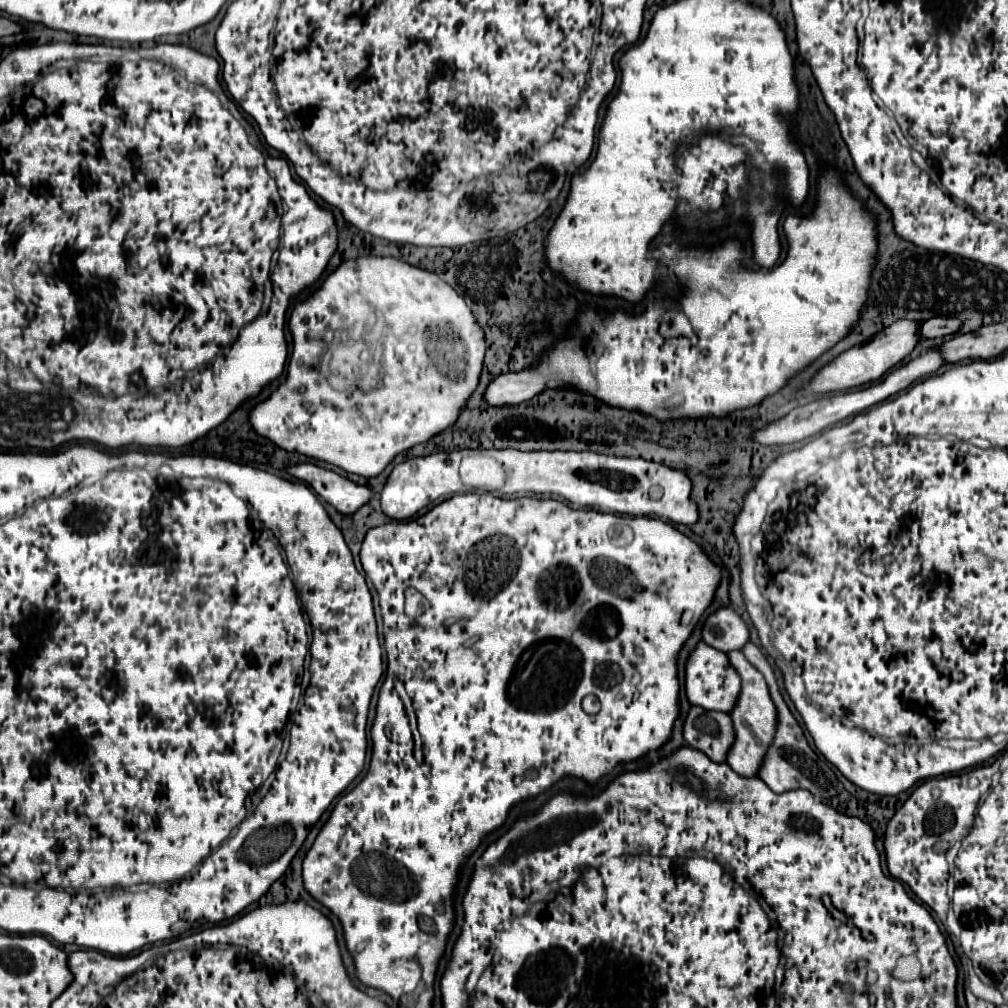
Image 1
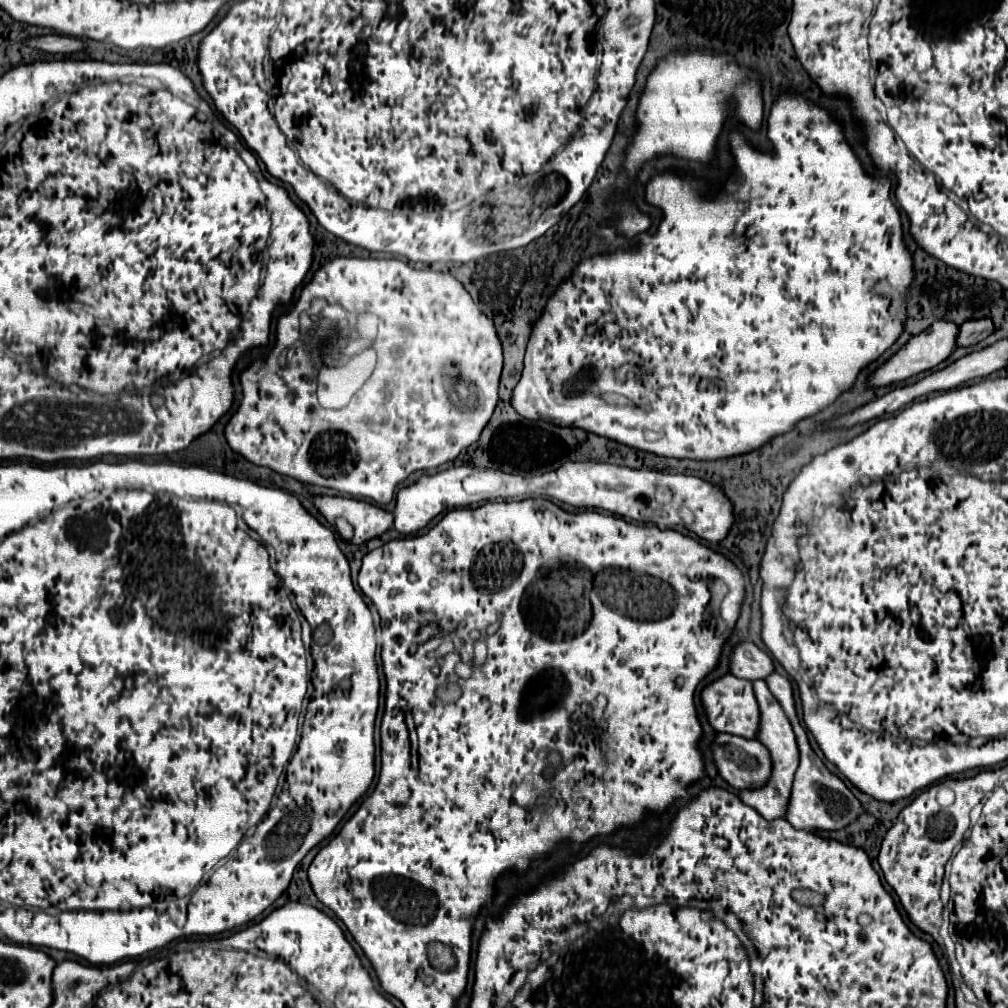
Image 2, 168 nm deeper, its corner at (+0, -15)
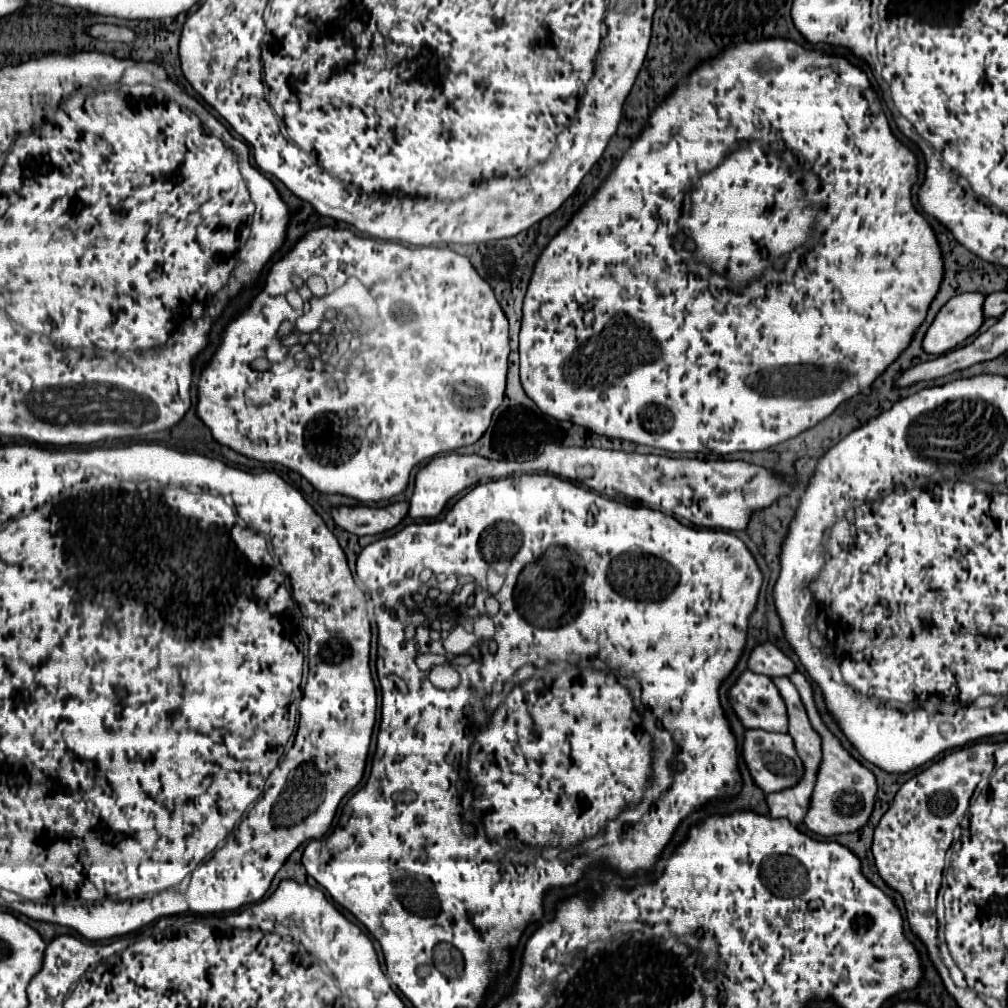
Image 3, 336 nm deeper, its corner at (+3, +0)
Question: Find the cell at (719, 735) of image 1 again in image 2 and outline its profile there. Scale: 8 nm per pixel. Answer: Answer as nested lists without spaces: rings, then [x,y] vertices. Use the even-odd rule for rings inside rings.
[[[717,732],[711,756],[719,776],[733,788],[749,788],[769,776],[769,752],[757,740]]]

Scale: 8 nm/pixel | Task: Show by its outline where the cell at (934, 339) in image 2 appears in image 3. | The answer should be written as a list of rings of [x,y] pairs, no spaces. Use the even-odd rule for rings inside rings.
[[[984,293],[952,297],[936,315],[924,337],[924,351],[942,355],[972,337],[984,323]]]

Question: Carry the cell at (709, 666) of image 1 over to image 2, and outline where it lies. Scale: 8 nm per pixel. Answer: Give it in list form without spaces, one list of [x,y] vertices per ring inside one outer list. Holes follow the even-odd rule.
[[[725,674],[703,688],[701,702],[703,702],[703,710],[709,724],[717,732],[729,732],[743,738],[753,738],[753,732],[757,732],[759,708],[757,708],[757,700],[753,696],[753,688],[749,680],[741,680],[733,674]]]

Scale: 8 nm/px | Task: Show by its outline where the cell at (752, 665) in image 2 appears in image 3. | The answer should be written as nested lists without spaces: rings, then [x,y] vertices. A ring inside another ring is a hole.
[[[772,643],[758,645],[750,655],[748,667],[750,671],[762,673],[768,677],[790,677],[792,673],[796,673],[794,661]]]

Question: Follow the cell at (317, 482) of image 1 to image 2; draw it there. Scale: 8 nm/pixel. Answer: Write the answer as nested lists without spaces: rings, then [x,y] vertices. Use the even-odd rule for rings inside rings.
[[[315,496],[315,508],[327,518],[329,524],[335,524],[335,518],[341,516],[353,526],[353,544],[367,542],[379,534],[383,534],[393,524],[393,514],[373,506],[365,500],[355,498],[339,498],[339,496]]]

